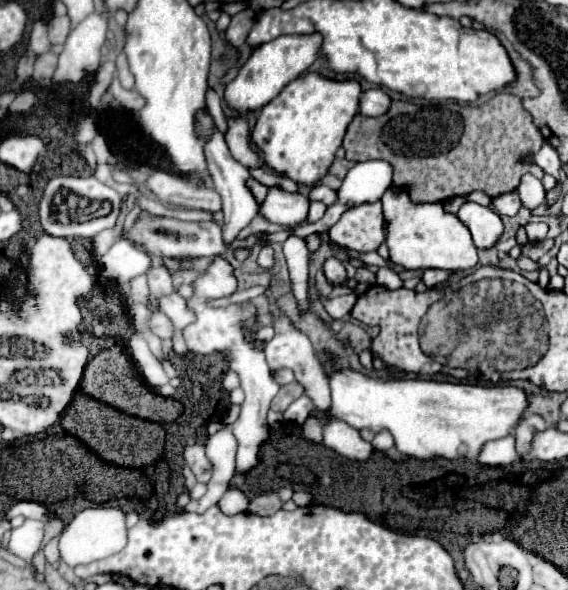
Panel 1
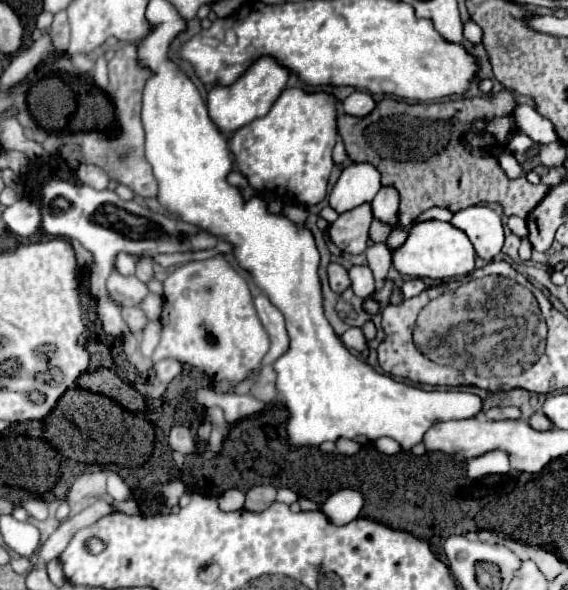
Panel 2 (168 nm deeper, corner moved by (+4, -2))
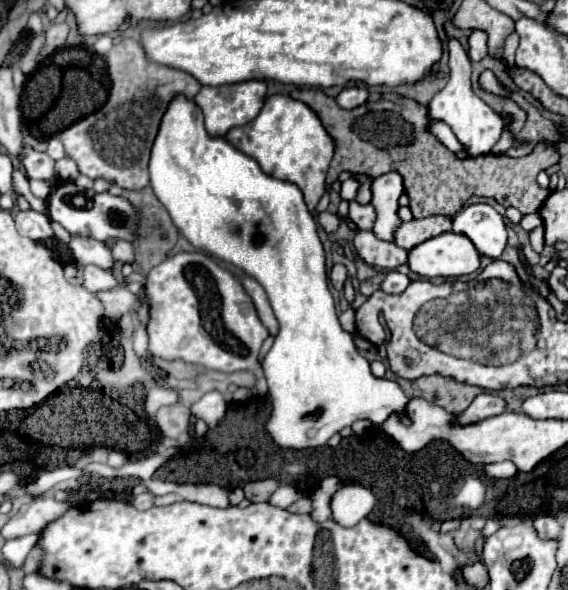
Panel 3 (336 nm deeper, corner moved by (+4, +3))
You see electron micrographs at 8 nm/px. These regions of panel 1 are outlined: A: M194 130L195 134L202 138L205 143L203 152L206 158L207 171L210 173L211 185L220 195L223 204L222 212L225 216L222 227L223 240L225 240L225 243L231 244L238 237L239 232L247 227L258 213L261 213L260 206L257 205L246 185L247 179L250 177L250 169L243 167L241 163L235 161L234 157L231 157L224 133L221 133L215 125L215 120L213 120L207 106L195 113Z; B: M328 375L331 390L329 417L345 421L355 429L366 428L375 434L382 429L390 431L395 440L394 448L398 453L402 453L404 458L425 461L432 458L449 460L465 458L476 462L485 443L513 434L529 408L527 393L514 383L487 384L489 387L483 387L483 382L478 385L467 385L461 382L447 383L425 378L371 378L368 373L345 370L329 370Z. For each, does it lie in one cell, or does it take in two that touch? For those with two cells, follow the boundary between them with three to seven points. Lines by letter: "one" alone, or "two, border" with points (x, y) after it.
A: one
B: one

